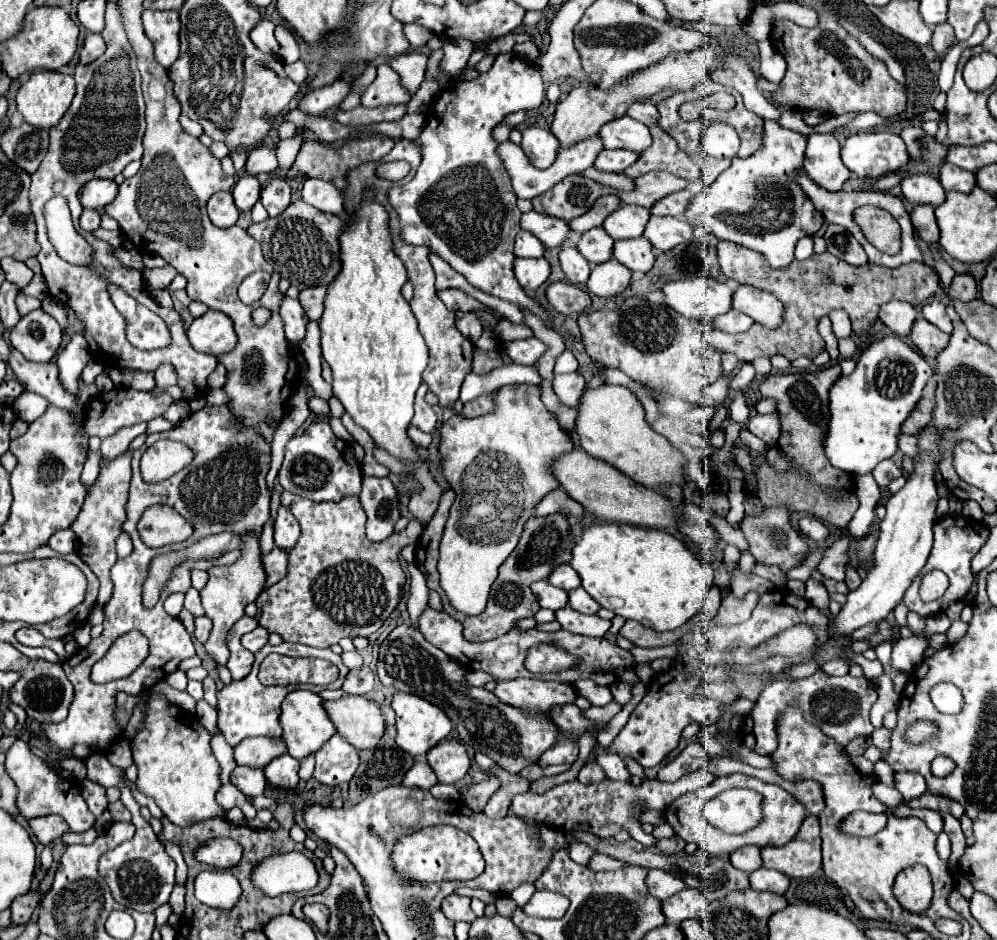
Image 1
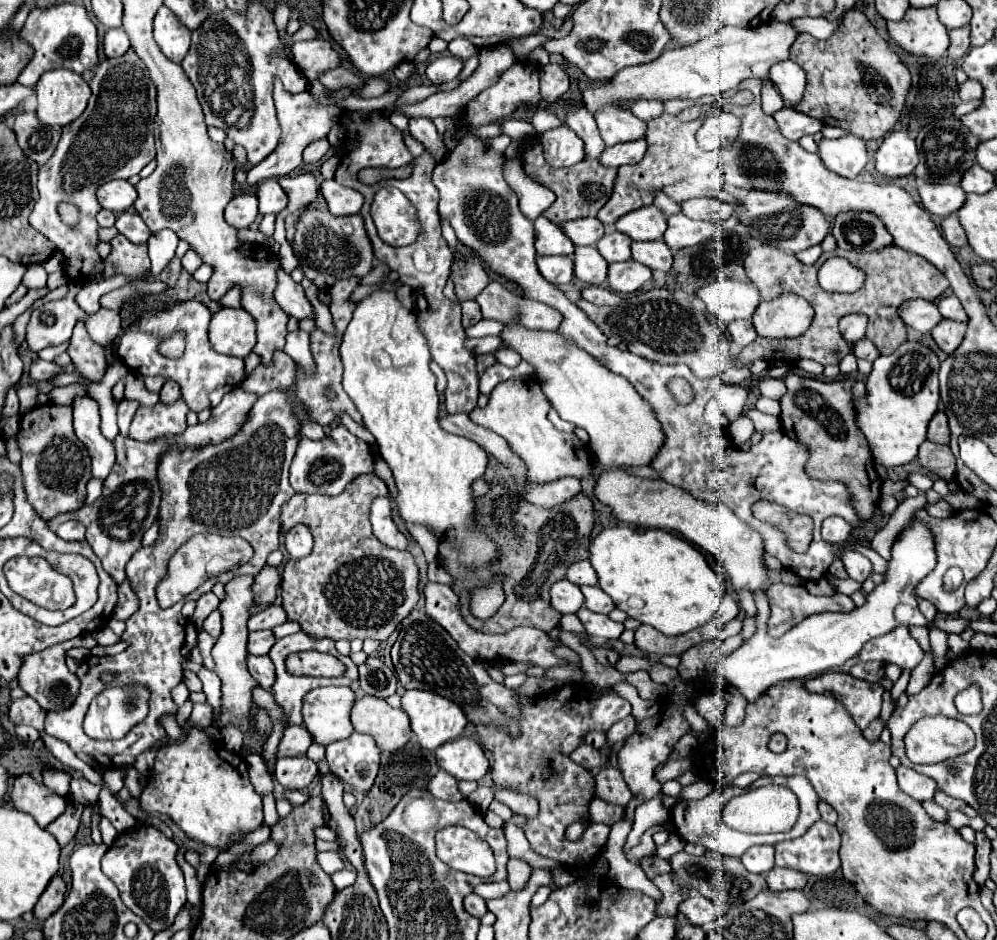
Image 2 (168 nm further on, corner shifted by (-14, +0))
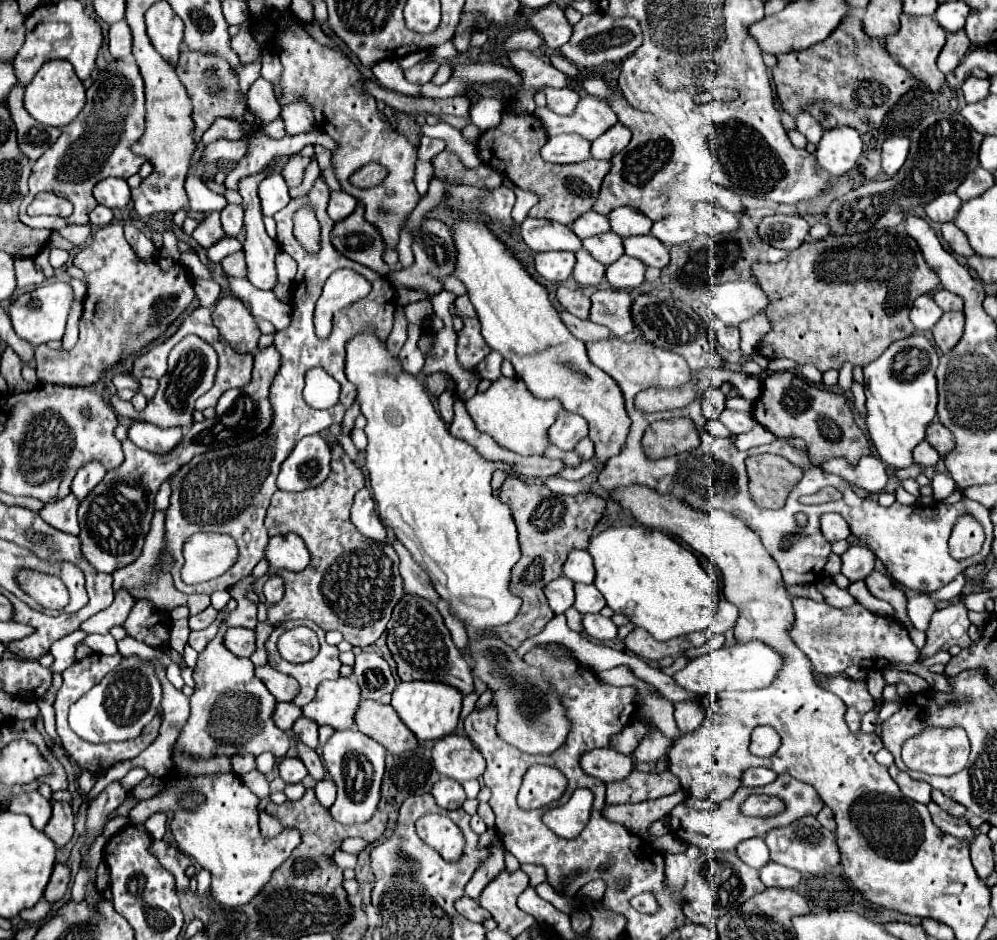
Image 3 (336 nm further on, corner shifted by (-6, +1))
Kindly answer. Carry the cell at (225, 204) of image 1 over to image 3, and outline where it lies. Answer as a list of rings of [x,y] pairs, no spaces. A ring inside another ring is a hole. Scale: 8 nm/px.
[[[228,204],[222,212],[222,228],[226,232],[226,236],[238,236],[242,230],[242,218],[244,218],[244,210],[242,206],[236,204]]]

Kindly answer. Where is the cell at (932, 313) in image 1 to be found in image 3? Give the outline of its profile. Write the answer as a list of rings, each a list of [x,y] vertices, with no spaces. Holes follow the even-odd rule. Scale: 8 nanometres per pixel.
[[[936,290],[934,292],[934,300],[938,302],[938,306],[948,312],[948,310],[962,310],[964,308],[964,302],[958,294],[952,294],[948,290]]]

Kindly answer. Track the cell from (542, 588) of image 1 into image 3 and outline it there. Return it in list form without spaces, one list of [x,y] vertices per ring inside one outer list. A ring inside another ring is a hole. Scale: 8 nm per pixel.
[[[566,576],[552,580],[544,588],[544,592],[546,592],[546,598],[548,598],[554,614],[564,614],[574,604],[574,582]]]

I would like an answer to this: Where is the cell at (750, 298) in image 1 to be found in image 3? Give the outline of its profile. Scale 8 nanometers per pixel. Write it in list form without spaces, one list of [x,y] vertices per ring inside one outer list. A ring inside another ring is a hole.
[[[758,314],[746,322],[742,322],[740,326],[740,334],[742,334],[742,344],[740,344],[740,350],[742,354],[750,356],[752,352],[756,352],[758,348],[758,342],[766,336],[766,332],[770,330],[770,320],[764,316],[764,314]]]

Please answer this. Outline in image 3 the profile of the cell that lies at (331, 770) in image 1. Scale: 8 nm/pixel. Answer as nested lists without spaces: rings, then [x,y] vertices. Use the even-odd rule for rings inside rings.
[[[356,728],[336,730],[322,746],[322,762],[338,788],[336,802],[330,806],[330,814],[336,822],[362,824],[374,816],[380,802],[380,786],[386,770],[386,762],[384,762],[386,754],[388,752],[384,746],[380,746],[370,736],[358,732]]]

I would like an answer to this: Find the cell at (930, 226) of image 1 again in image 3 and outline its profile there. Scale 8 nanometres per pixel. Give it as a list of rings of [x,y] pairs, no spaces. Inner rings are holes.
[[[946,222],[946,224],[942,224],[942,236],[944,236],[944,240],[950,244],[950,248],[952,248],[956,254],[966,256],[966,258],[974,254],[972,246],[968,244],[966,234],[964,234],[960,228],[956,228],[954,222]]]

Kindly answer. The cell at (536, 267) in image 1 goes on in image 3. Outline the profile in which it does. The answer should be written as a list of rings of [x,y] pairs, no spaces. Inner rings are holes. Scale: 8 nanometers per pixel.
[[[538,252],[536,270],[550,282],[564,282],[576,264],[574,252]]]

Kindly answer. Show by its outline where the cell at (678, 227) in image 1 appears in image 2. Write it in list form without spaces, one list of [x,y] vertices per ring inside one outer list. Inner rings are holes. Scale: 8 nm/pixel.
[[[678,213],[678,215],[668,217],[668,229],[664,233],[664,241],[670,249],[676,251],[676,249],[692,247],[692,245],[698,245],[698,243],[710,239],[718,229],[720,229],[720,225],[716,225],[716,223],[694,221],[694,219],[688,219],[686,215]]]

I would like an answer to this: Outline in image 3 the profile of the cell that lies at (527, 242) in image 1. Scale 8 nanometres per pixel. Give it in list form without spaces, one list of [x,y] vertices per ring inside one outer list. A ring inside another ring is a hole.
[[[526,218],[520,224],[520,234],[522,234],[524,242],[534,252],[546,252],[546,250],[570,250],[570,252],[578,252],[582,248],[582,242],[572,232],[572,228],[564,226],[560,222]]]

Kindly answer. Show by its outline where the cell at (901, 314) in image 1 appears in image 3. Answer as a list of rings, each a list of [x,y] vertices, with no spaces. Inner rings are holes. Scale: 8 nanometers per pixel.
[[[930,294],[918,296],[914,300],[914,306],[910,310],[910,320],[916,326],[916,330],[930,330],[942,316],[942,308],[934,302]]]

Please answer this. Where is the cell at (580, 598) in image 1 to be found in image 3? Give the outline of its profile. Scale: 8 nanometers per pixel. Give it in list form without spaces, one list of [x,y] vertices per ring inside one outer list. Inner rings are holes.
[[[576,584],[576,602],[574,608],[580,610],[602,610],[606,606],[604,596],[594,584]]]

